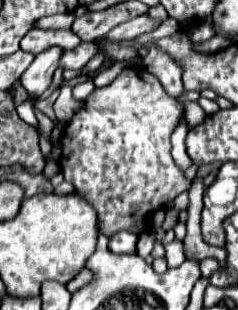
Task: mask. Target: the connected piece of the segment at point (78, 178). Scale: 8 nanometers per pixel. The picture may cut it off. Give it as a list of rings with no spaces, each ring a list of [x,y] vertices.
[[[127,67],[115,77],[113,83],[95,89],[85,99],[85,107],[77,111],[65,127],[61,137],[63,177],[65,181],[73,183],[75,191],[97,211],[101,229],[107,237],[121,229],[135,233],[135,223],[149,225],[151,217],[147,215],[161,209],[165,201],[183,191],[183,173],[177,169],[169,153],[169,135],[175,129],[181,113],[183,109],[165,93],[155,75],[143,71],[141,67]]]

